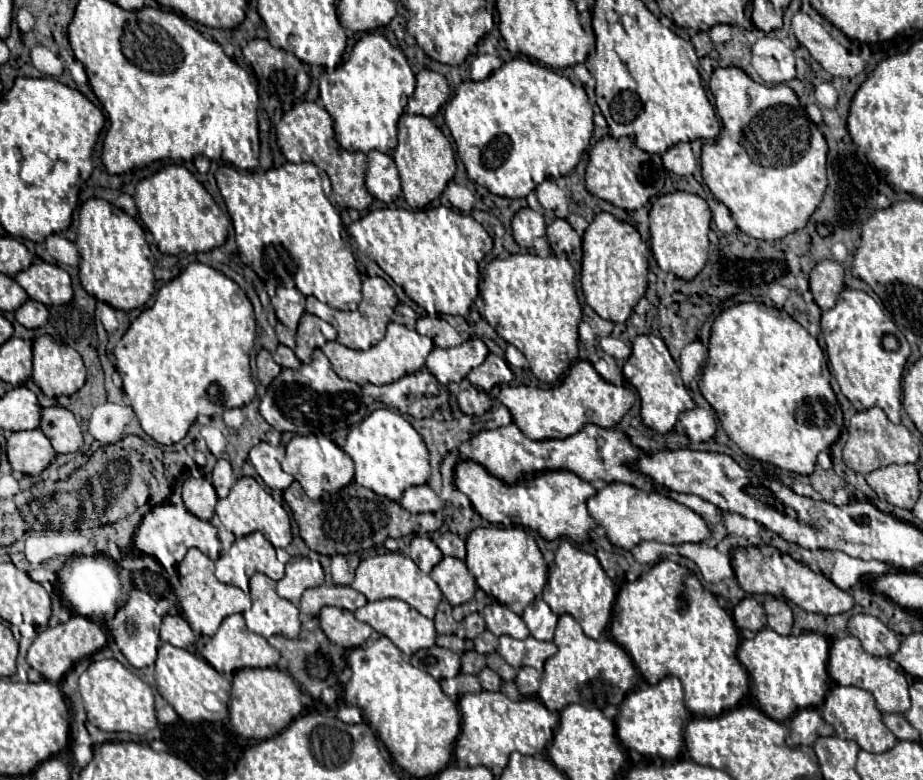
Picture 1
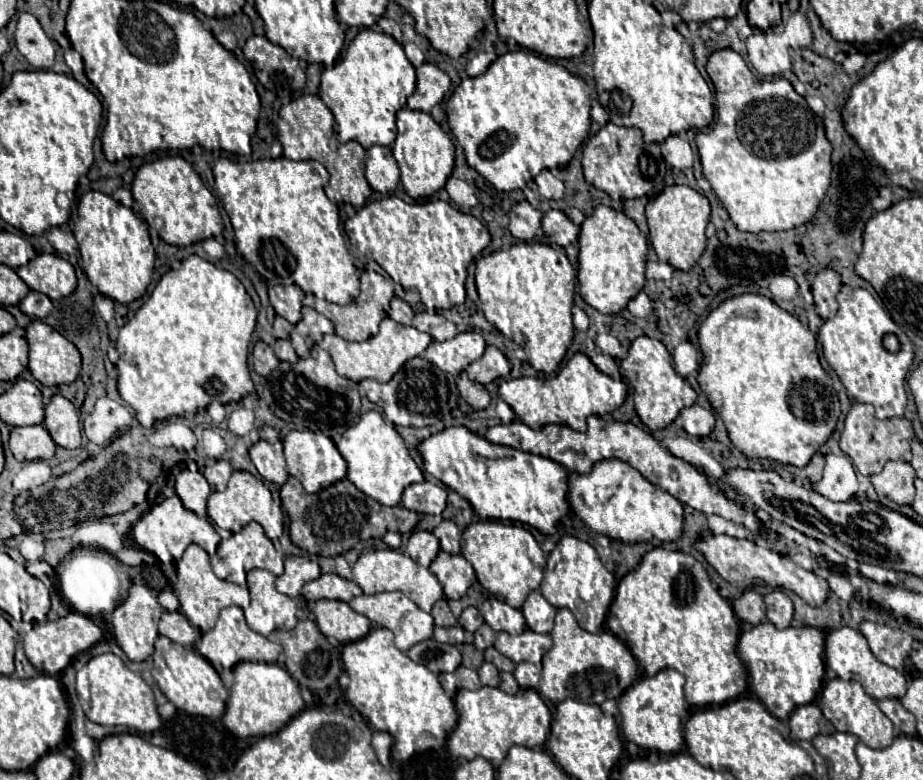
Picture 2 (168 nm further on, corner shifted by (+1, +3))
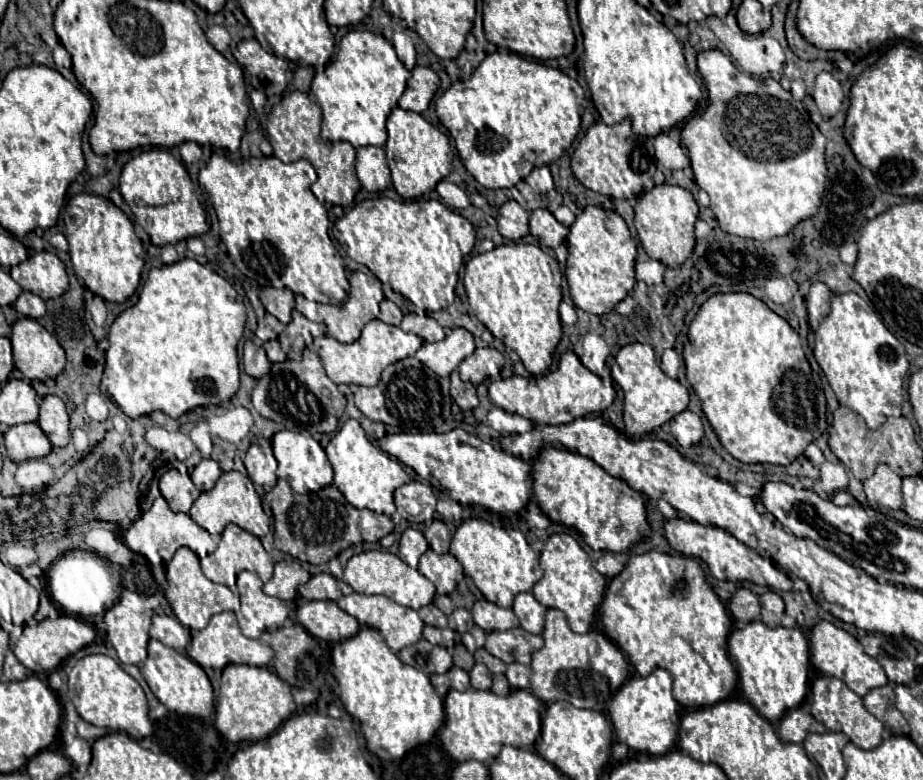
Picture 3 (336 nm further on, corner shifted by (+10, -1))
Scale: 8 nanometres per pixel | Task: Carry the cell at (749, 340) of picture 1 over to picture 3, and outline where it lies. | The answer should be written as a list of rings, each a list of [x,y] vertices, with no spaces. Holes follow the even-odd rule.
[[[716,293],[702,303],[688,327],[684,363],[686,377],[700,397],[702,411],[720,443],[742,463],[790,465],[826,429],[824,403],[818,401],[810,363],[804,355],[798,333],[786,319],[776,315],[766,303],[750,293]]]

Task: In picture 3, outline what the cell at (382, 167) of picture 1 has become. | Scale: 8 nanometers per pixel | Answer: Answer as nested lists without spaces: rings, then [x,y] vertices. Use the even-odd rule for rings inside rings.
[[[360,147],[356,153],[356,171],[362,187],[370,193],[384,191],[390,185],[390,169],[382,147]]]

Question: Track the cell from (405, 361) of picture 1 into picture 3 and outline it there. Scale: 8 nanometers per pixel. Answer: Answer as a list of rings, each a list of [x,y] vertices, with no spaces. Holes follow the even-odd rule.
[[[372,319],[364,329],[362,335],[354,343],[338,343],[336,339],[322,335],[314,339],[314,351],[320,355],[326,375],[334,383],[346,383],[346,385],[376,385],[380,383],[380,373],[390,363],[396,363],[400,359],[412,357],[422,345],[422,339],[414,333],[404,333],[400,327],[386,325],[378,319]]]

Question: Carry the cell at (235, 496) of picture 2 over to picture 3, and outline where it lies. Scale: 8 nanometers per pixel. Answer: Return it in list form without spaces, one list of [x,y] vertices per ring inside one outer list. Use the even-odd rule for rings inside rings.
[[[238,471],[222,473],[210,491],[200,493],[200,497],[194,501],[194,505],[190,509],[190,517],[212,535],[220,535],[228,523],[234,523],[234,525],[246,529],[248,533],[252,533],[256,537],[264,537],[270,529],[270,519],[266,517],[266,513],[262,509],[260,497],[256,495],[252,481]]]

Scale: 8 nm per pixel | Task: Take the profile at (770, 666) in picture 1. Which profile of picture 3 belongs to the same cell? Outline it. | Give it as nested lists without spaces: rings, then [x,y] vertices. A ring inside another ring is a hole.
[[[750,621],[742,629],[734,629],[728,639],[728,653],[730,659],[738,671],[740,689],[744,699],[756,707],[756,711],[768,719],[778,721],[784,711],[798,707],[805,700],[808,692],[808,671],[810,666],[809,643],[805,633],[799,627],[788,629],[786,627],[774,627],[770,629],[762,621]]]

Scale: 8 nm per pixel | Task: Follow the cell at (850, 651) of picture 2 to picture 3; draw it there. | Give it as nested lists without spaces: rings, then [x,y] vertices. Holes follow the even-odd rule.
[[[820,621],[812,629],[812,633],[810,633],[810,655],[812,655],[812,665],[818,671],[842,679],[860,697],[864,697],[870,689],[882,687],[888,683],[880,663],[876,663],[876,659],[872,659],[870,655],[864,653],[864,647],[858,643],[858,639],[852,637],[848,631],[832,625],[830,621]]]

